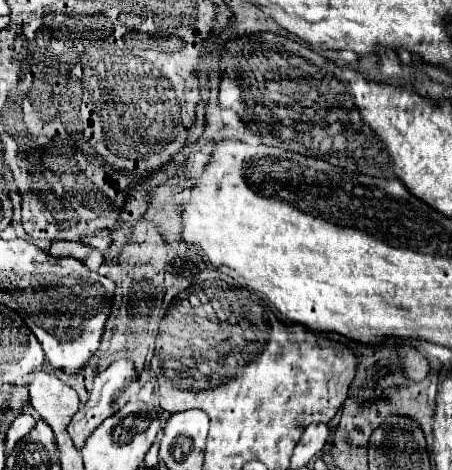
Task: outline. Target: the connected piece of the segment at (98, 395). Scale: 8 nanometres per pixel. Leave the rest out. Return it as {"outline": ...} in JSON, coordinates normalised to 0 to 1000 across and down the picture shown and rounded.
{"outline":[[[263,764],[263,768],[250,768],[232,789],[223,789],[210,811],[206,811],[206,832],[201,832],[201,845],[197,853],[175,866],[175,874],[162,883],[153,909],[148,909],[148,921],[166,947],[166,955],[179,955],[188,934],[197,934],[197,926],[237,891],[246,887],[250,879],[259,879],[277,857],[285,857],[290,849],[303,845],[308,828],[312,828],[312,806],[308,806],[308,789],[299,781],[294,768],[285,764]]]}

